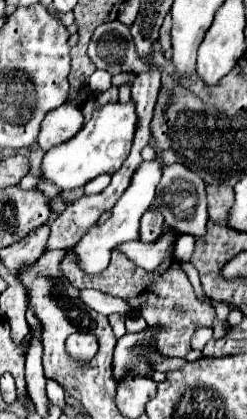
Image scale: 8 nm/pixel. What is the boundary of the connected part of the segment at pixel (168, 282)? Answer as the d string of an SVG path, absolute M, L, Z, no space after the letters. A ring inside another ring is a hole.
M114 249L108 267L98 275L86 275L78 267L74 251L66 253L62 261L62 269L66 269L68 281L74 283L78 289L98 289L102 293L122 297L130 305L142 305L140 315L144 317L150 327L160 327L156 335L156 348L166 357L184 357L191 350L191 338L197 325L211 327L216 312L214 308L198 299L192 283L186 273L182 271L180 263L174 259L166 259L154 273L146 273L144 269L136 267L122 251Z

